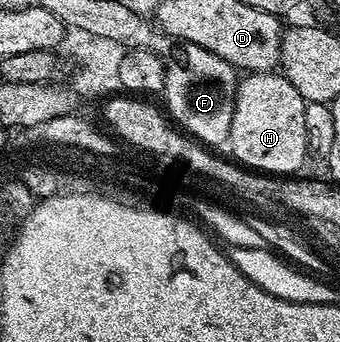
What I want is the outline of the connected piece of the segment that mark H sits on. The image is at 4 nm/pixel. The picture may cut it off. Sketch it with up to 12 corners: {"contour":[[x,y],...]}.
{"contour":[[274,71],[234,93],[229,154],[290,177],[308,159],[306,100]]}

